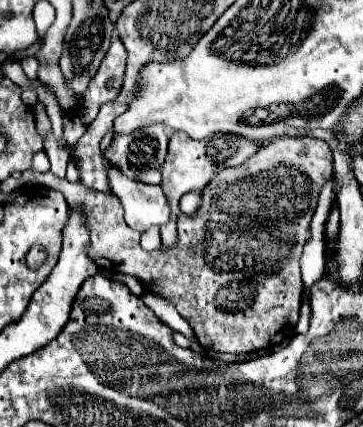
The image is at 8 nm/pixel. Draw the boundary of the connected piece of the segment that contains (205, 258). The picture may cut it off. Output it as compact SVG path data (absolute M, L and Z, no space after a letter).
M278 139L276 143L270 143L266 147L262 147L256 155L252 155L246 163L242 163L238 169L224 169L220 171L212 183L208 183L208 187L204 187L204 193L202 193L202 203L198 207L198 211L194 211L192 215L178 215L178 245L174 249L168 251L168 257L152 257L152 253L155 251L143 250L140 246L141 234L133 229L130 229L124 221L124 211L122 211L122 205L120 201L116 199L116 195L112 193L98 193L98 191L92 191L88 187L84 187L82 183L70 183L68 179L60 179L56 177L54 173L38 173L34 169L28 169L22 173L22 177L26 181L32 181L36 185L44 185L48 189L56 189L60 193L64 193L66 201L70 205L84 205L86 207L86 219L88 219L88 229L92 233L92 239L90 239L90 249L88 249L88 257L100 267L100 269L106 269L106 271L122 271L122 273L128 273L128 275L134 275L134 277L140 277L142 283L146 279L148 285L144 285L144 291L148 293L156 293L156 295L162 295L166 299L170 299L178 313L190 323L198 343L206 349L206 351L218 351L218 353L254 353L254 351L262 351L262 349L268 349L268 347L274 347L278 343L282 343L282 339L290 337L294 333L294 327L298 322L298 311L300 311L300 299L302 299L302 291L304 291L304 283L302 283L302 277L300 277L300 255L302 255L302 247L304 243L308 241L308 225L310 225L310 219L314 215L314 209L316 209L316 203L318 203L318 193L320 189L324 187L324 183L330 179L332 175L332 151L330 147L320 141L320 139Z

